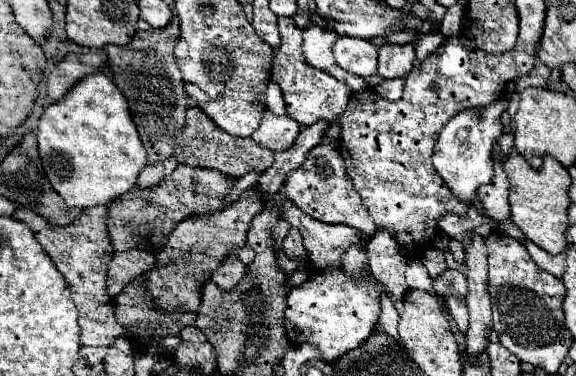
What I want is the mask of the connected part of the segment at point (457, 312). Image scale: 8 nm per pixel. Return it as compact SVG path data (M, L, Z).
M446 296L446 304L450 308L450 314L454 318L454 322L458 324L458 328L462 332L468 330L468 308L466 308L466 300L464 298L456 298L456 296Z

